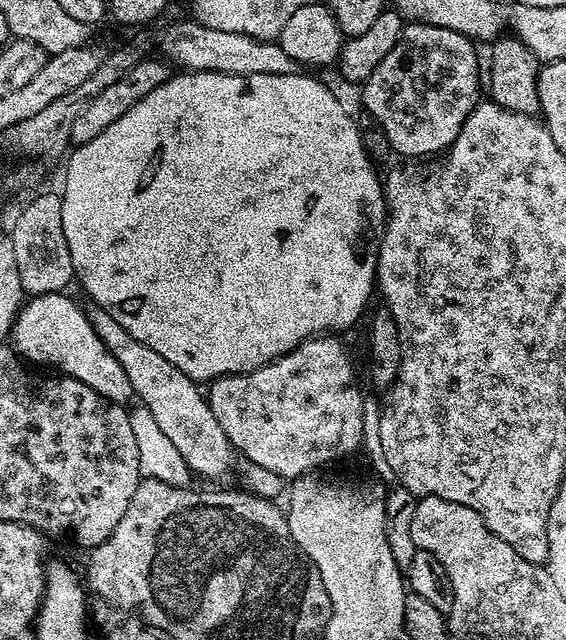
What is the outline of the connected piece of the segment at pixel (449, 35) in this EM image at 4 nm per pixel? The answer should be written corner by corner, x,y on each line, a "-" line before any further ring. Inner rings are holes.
420,20
410,21
408,25
413,32
417,28
419,34
402,29
401,39
391,52
387,52
379,68
371,72
363,90
365,106
377,117
394,152
417,158
420,154
441,152
453,145
461,125
482,97
483,66
477,63
474,39
466,34
-
415,36
437,42
411,42

